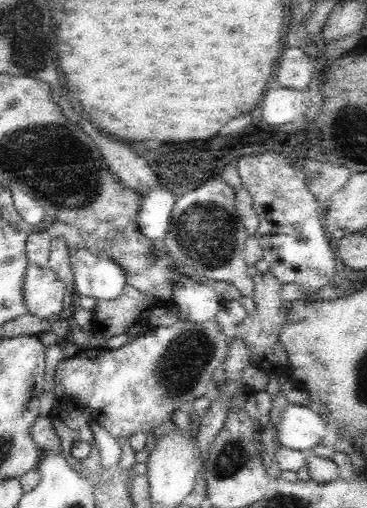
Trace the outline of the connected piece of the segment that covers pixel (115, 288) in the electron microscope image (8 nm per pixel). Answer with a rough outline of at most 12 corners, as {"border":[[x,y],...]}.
{"border":[[84,245],[70,258],[74,290],[117,298],[126,274]]}

